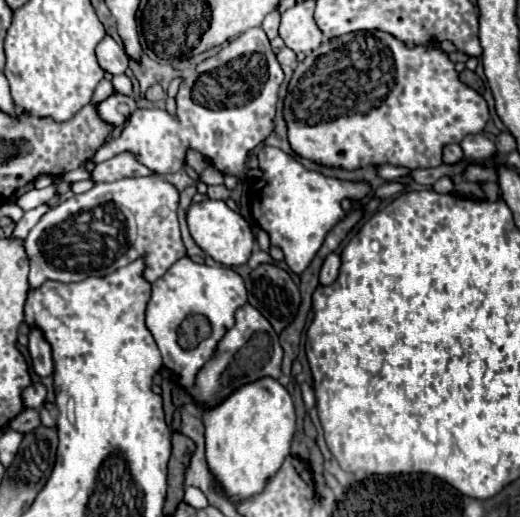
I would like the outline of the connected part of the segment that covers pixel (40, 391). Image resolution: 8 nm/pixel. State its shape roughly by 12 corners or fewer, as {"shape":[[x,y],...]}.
{"shape":[[40,381],[24,391],[24,405],[40,409],[46,387]]}

